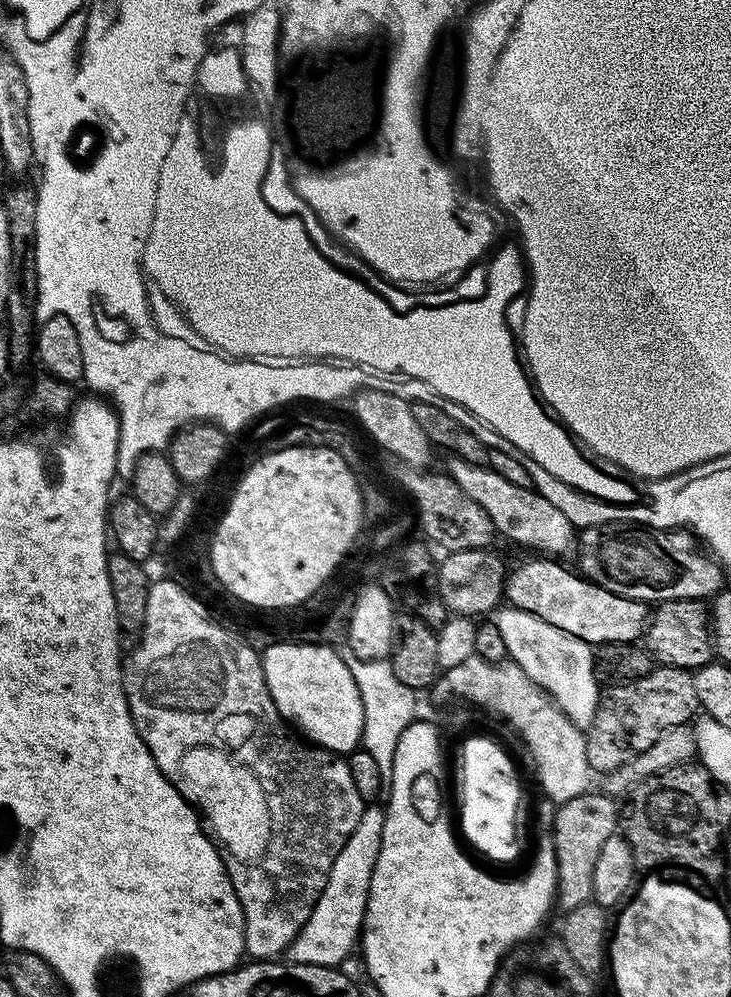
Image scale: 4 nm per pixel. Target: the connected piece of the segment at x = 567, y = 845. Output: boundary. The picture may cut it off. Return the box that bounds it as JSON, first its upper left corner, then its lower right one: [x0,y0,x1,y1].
[554,790,618,913]

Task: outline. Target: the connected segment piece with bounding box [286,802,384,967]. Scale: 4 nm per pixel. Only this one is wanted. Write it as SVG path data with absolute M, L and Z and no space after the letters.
M376 802L365 805L353 833L338 852L334 866L330 868L327 884L315 903L310 918L288 947L286 956L289 961L300 965L339 967L343 965L342 962L355 944L357 947L363 931L366 904L369 901L370 880L374 866L377 865L377 856L381 852L383 825L384 808Z

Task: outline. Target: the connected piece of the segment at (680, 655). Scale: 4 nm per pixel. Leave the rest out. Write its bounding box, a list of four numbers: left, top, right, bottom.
[646,600,714,670]

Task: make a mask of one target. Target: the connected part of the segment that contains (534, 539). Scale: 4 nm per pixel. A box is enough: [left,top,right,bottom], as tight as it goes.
[447,458,574,554]

